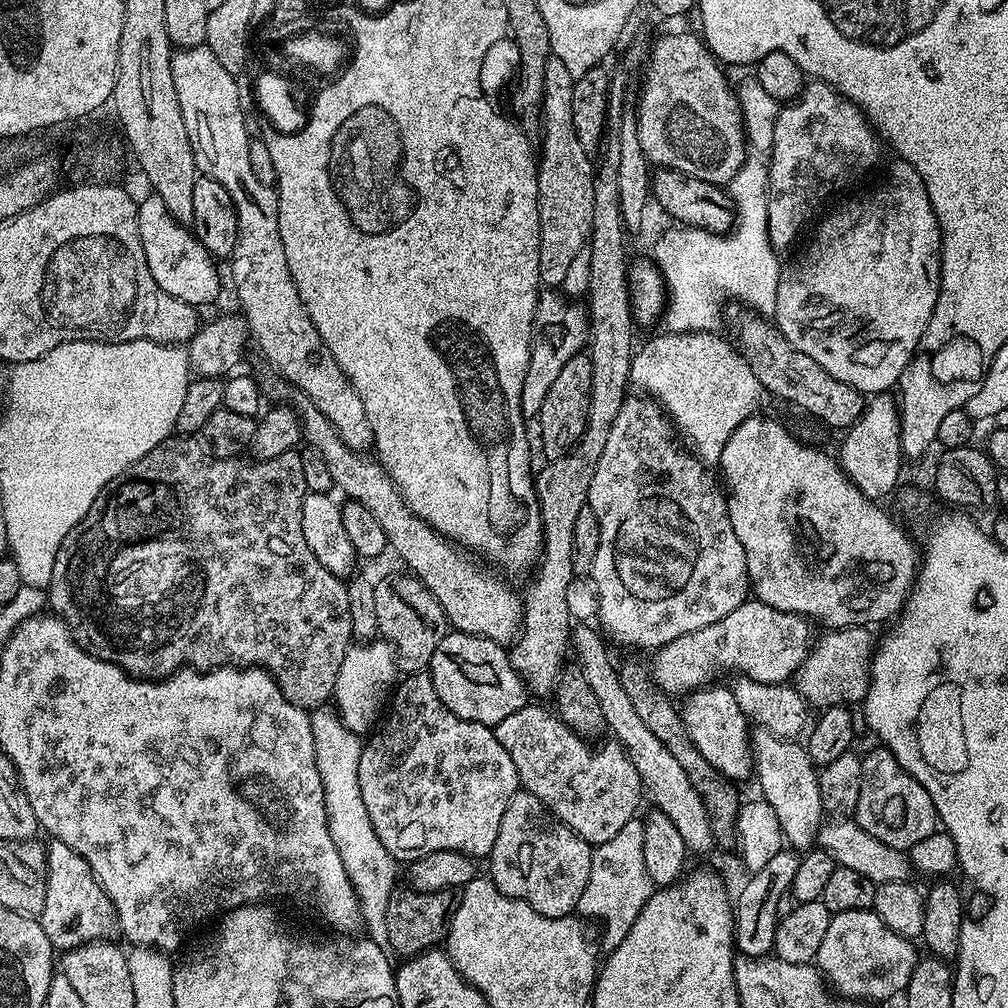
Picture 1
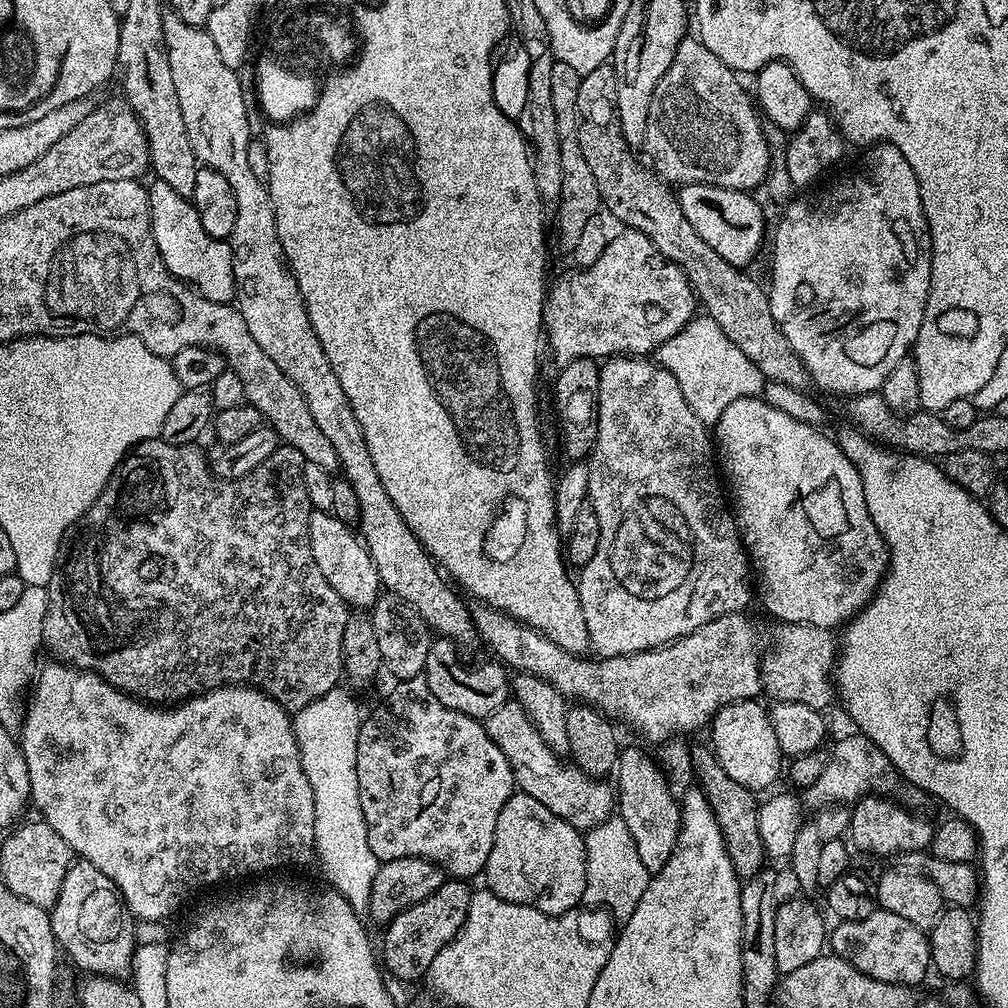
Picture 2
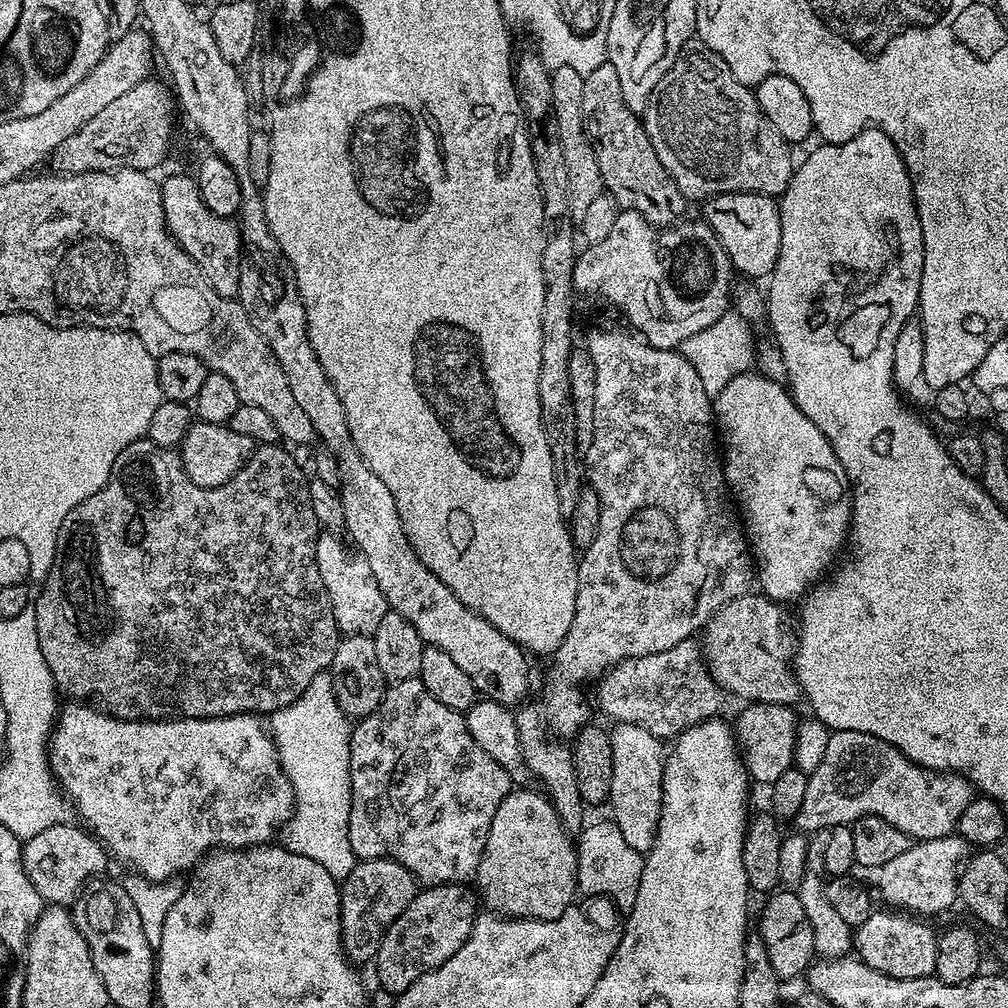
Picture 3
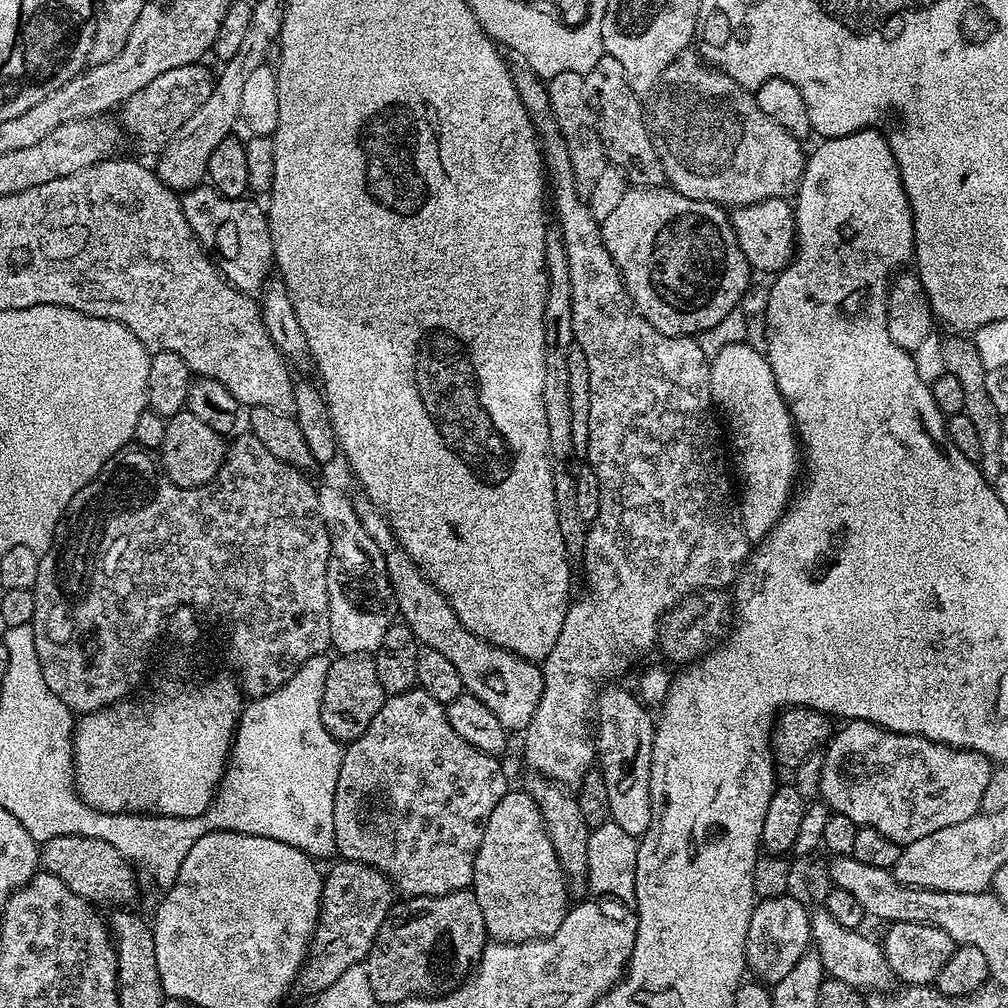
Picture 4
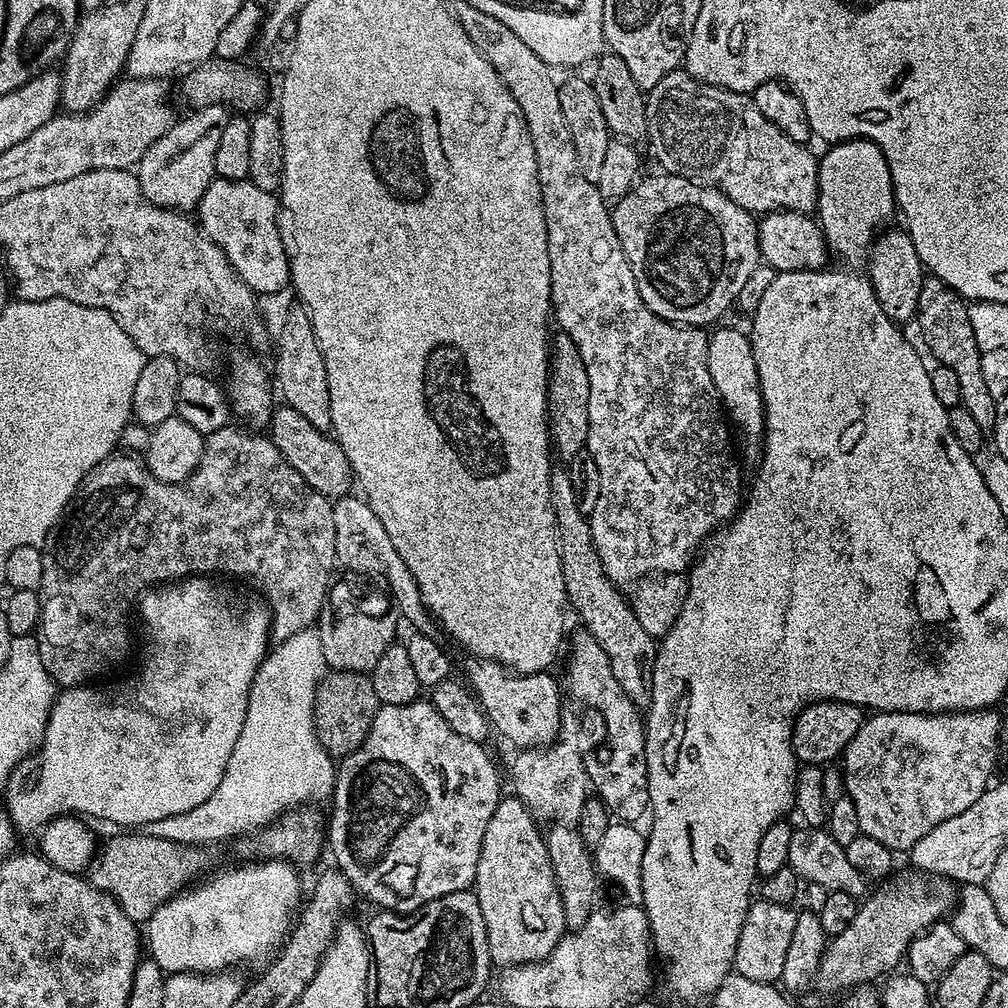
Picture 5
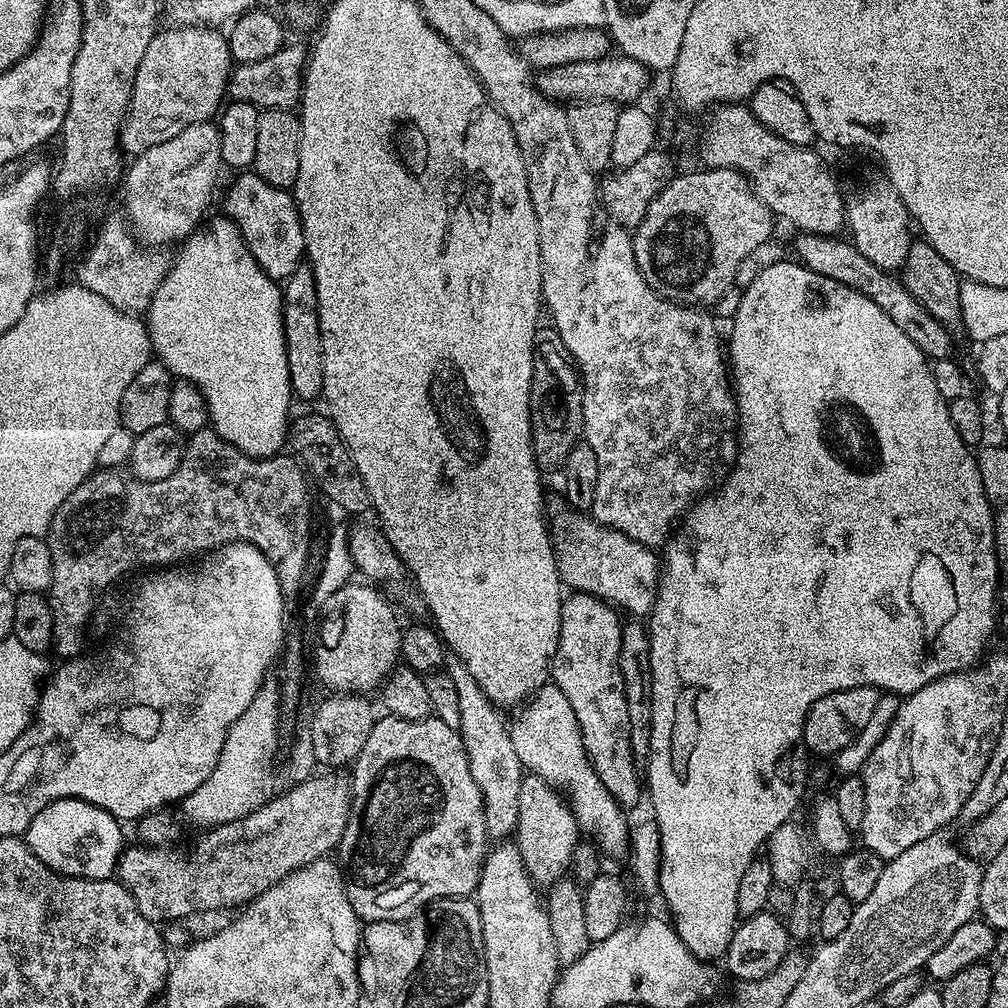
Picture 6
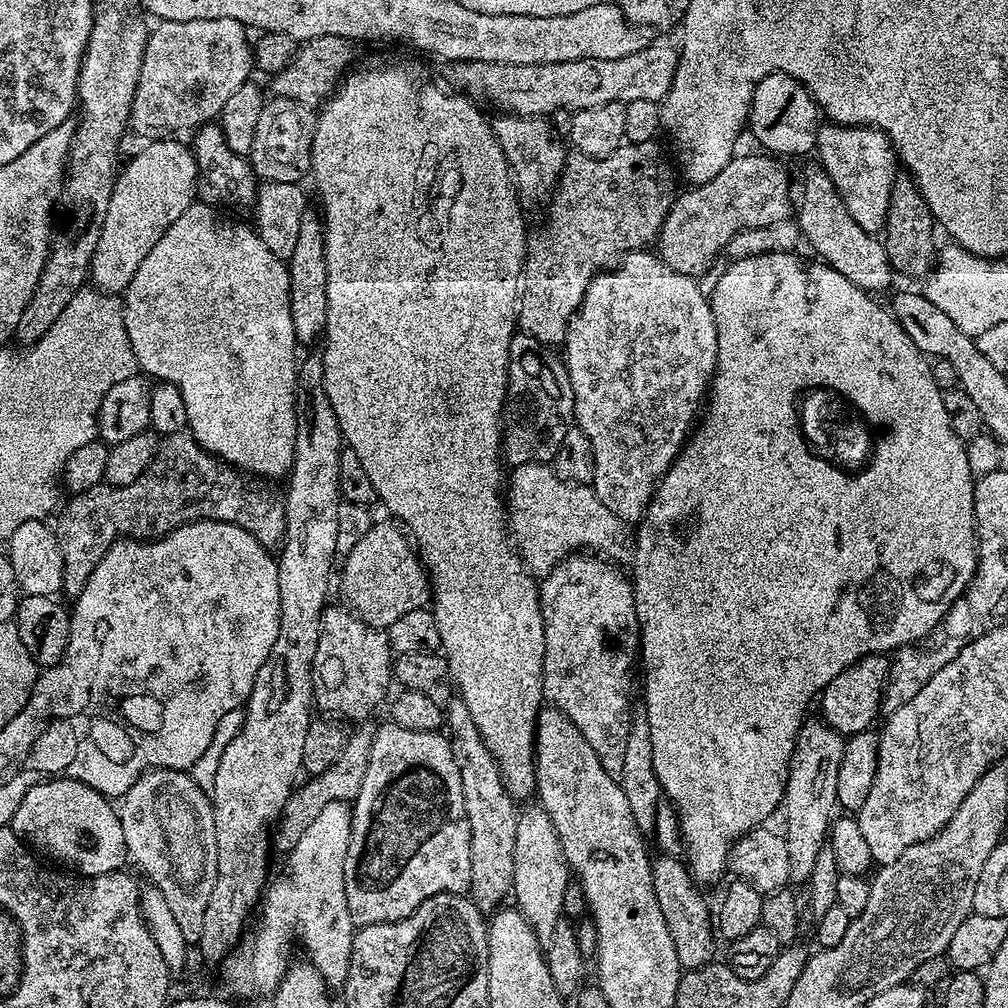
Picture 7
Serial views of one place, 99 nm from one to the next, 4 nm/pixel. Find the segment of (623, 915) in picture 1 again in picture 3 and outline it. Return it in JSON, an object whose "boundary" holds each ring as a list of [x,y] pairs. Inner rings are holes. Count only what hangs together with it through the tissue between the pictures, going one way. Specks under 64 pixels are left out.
{"boundary":[[[605,818],[597,824],[588,822],[580,829],[576,844],[576,883],[583,895],[585,892],[585,897],[603,898],[617,909],[622,908],[621,911],[631,911],[634,898],[638,898],[638,882],[642,878],[643,869],[644,856],[634,850],[634,846],[626,843],[626,838],[622,830],[618,830],[615,820]]]}

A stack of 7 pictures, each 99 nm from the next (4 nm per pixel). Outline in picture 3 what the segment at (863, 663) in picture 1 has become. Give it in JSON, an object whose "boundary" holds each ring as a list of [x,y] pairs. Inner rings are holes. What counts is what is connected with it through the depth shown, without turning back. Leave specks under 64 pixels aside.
{"boundary":[[[745,594],[734,598],[725,608],[721,608],[707,624],[704,625],[702,629],[702,655],[707,663],[708,671],[711,673],[713,679],[716,680],[717,684],[724,690],[729,692],[732,691],[734,695],[741,696],[744,699],[744,702],[755,702],[758,704],[786,704],[789,706],[795,705],[795,700],[798,701],[801,699],[802,693],[800,690],[800,684],[796,681],[796,674],[794,671],[794,653],[796,651],[796,641],[797,637],[792,636],[788,633],[788,628],[784,625],[784,616],[780,613],[781,605],[777,601],[768,599],[767,596],[763,594]]]}

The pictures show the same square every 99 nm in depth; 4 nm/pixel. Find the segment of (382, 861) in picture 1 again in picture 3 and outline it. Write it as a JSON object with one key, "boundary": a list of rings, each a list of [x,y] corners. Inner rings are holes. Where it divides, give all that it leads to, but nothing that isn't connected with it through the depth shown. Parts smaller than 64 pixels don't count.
{"boundary":[[[331,671],[315,676],[294,703],[279,708],[270,716],[270,735],[296,795],[292,818],[282,829],[283,847],[314,858],[314,862],[326,866],[326,871],[337,882],[345,880],[358,862],[354,846],[350,846],[352,729],[349,717],[336,701]]]}

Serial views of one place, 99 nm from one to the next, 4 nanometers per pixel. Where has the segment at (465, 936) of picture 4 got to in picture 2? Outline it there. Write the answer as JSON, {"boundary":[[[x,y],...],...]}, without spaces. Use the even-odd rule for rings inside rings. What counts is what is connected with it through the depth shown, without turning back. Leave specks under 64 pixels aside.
{"boundary":[[[460,878],[445,879],[444,885],[434,890],[430,898],[402,910],[395,918],[388,921],[383,929],[385,932],[382,964],[389,977],[397,976],[400,980],[427,977],[430,962],[438,958],[438,950],[446,947],[455,936],[459,936],[460,927],[464,925],[473,894],[473,889],[467,888],[464,884],[467,883]]]}

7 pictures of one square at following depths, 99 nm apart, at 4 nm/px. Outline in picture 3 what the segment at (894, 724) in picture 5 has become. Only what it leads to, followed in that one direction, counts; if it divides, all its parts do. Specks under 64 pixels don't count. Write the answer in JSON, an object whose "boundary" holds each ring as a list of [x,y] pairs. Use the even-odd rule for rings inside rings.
{"boundary":[[[858,730],[832,732],[826,754],[818,770],[808,773],[806,798],[794,817],[805,834],[840,824],[851,825],[863,816],[877,816],[890,826],[898,826],[913,841],[933,840],[956,832],[962,810],[970,806],[974,789],[967,776],[934,772],[915,764],[890,742],[862,734]]]}

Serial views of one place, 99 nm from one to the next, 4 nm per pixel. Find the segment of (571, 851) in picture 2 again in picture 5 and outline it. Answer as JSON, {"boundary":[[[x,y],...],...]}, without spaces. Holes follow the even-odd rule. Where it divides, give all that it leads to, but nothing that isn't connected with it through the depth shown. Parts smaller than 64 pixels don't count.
{"boundary":[[[501,798],[490,822],[486,822],[474,891],[478,906],[482,906],[482,922],[486,922],[490,958],[493,965],[501,969],[515,968],[517,964],[537,964],[549,956],[566,934],[562,898],[558,898],[558,886],[554,882],[554,870],[550,866],[550,854],[544,838],[541,825],[532,817],[527,806],[515,798]]]}

